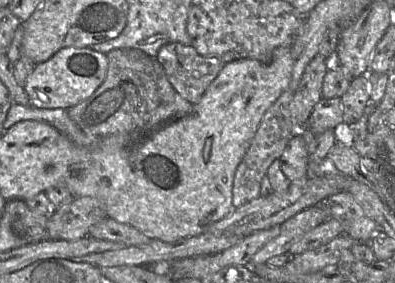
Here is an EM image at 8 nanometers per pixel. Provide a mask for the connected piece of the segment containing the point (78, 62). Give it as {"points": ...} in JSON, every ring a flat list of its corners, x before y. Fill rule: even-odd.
{"points":[[65,47,57,51,47,61,36,64,26,79,23,89,27,93,30,106,39,109,69,109,89,98,106,77,108,60,105,54,91,48]]}

